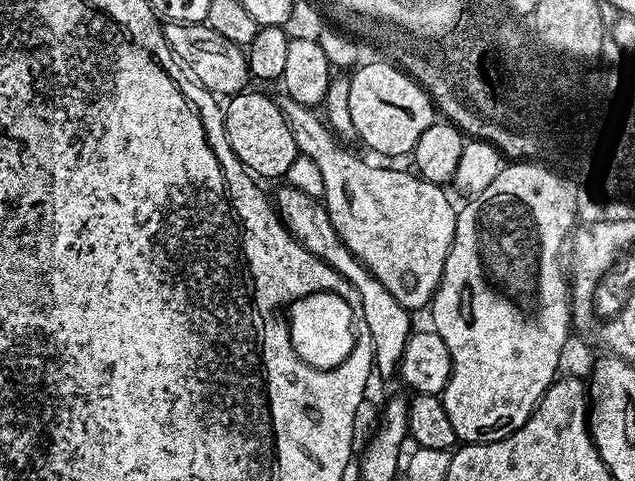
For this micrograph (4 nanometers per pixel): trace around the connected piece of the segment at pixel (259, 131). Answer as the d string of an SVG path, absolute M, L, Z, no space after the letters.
M249 92L233 94L224 106L227 139L231 139L231 151L235 151L245 168L258 178L284 178L285 172L299 155L295 135L291 135L291 127L287 127L287 119L279 111L272 96L269 98L265 93Z

